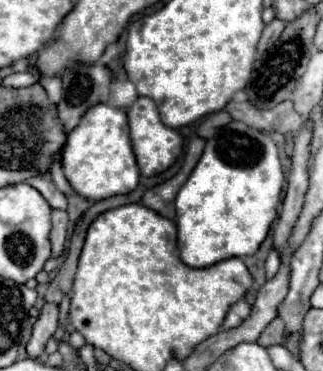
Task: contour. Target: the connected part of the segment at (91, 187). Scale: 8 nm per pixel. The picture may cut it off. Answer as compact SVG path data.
M97 104L89 108L89 112L85 112L85 116L81 118L81 124L77 124L77 128L67 136L67 144L61 150L61 158L63 158L65 178L69 180L73 190L87 200L97 202L115 194L129 194L139 184L139 168L137 168L137 160L133 156L133 146L129 140L127 114L115 106Z

